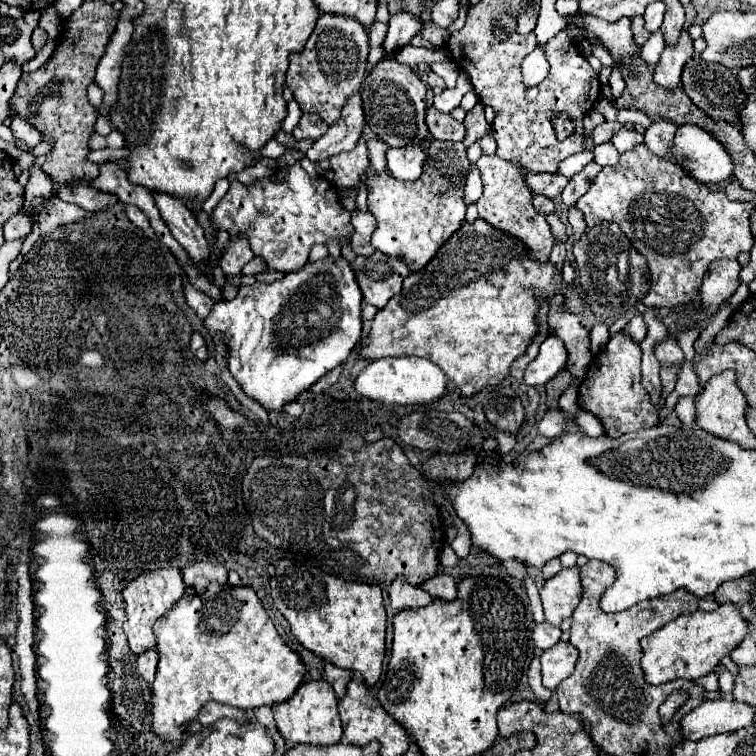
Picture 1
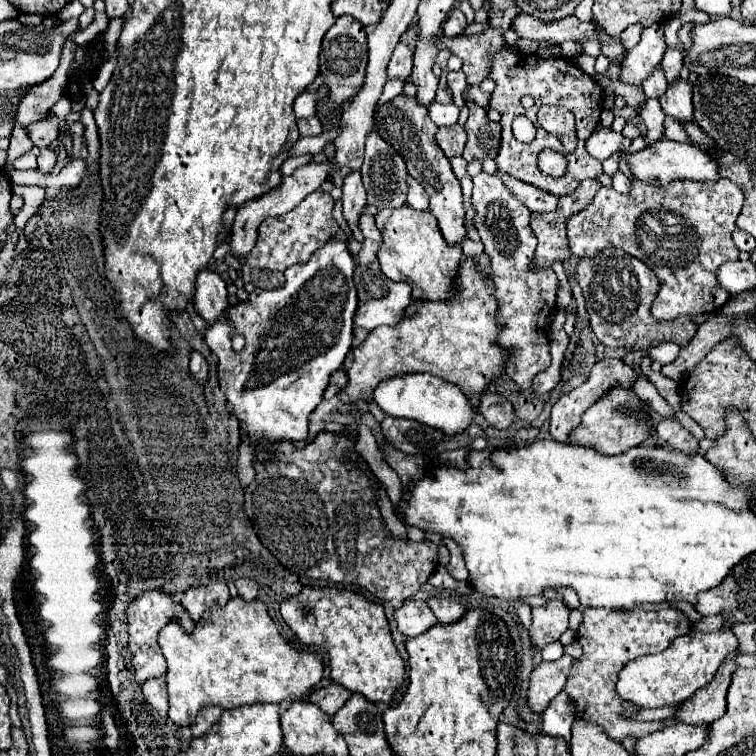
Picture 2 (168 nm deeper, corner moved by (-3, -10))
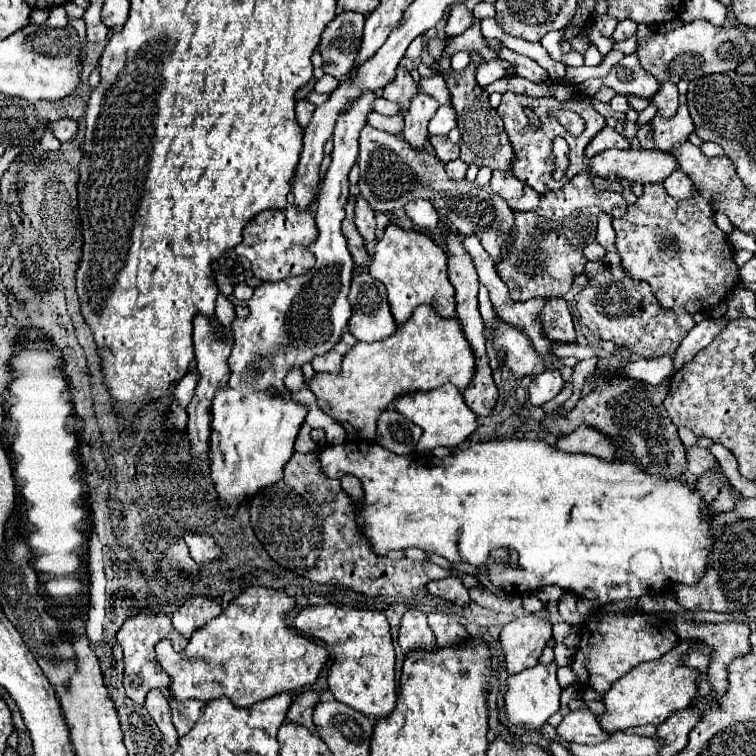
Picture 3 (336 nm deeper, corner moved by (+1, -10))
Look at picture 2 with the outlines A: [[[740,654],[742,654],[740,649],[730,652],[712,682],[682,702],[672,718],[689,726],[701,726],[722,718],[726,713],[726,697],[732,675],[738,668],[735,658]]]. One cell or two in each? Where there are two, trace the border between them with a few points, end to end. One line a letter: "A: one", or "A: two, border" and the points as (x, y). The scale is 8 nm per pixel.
A: one

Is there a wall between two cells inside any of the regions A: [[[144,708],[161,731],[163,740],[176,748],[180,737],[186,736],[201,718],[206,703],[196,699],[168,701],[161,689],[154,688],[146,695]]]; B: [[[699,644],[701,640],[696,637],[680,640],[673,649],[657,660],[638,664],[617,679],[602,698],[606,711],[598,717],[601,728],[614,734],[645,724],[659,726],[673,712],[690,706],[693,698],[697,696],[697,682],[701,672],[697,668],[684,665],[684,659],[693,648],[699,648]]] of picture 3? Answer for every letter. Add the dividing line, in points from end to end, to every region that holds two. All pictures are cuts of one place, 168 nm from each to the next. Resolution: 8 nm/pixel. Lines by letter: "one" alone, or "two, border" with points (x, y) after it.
A: two, border (170, 701), (171, 721), (180, 736)
B: one

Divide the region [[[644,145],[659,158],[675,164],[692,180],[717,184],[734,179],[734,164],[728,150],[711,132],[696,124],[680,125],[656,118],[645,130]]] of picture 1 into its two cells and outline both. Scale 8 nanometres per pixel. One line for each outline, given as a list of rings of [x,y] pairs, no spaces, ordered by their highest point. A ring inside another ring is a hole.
[[[656,118],[645,130],[643,144],[648,147],[650,152],[659,156],[659,158],[675,164],[681,168],[681,171],[688,173],[687,168],[679,162],[678,157],[673,152],[676,129],[678,129],[676,124]]]
[[[696,124],[676,129],[673,152],[696,182],[717,184],[734,179],[734,164],[728,150],[711,132]]]

